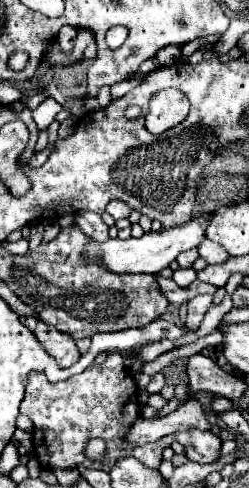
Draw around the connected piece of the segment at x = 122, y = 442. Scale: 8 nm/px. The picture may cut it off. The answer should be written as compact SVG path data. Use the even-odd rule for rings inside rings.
M112 352L104 364L92 364L82 374L72 376L64 382L48 382L44 372L30 372L26 394L20 404L20 412L26 414L34 424L34 452L42 468L46 470L70 470L76 466L88 466L88 468L100 468L108 470L122 458L122 456L134 456L140 462L148 464L148 468L159 469L162 461L163 450L171 446L172 442L180 442L186 448L186 456L194 462L208 464L218 458L220 452L220 438L214 432L202 432L202 430L184 430L163 437L150 444L130 444L128 434L134 422L140 416L140 402L138 398L138 386L130 374L130 370L124 366L124 356L120 352ZM88 438L104 438L108 444L108 456L102 462L88 460L84 452L84 442Z

